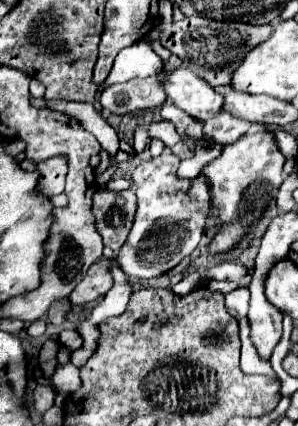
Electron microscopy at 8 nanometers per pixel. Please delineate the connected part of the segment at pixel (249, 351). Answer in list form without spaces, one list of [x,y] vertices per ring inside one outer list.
[[[242,322],[240,324],[240,340],[242,340],[242,358],[240,358],[240,366],[246,374],[268,374],[268,376],[276,377],[270,362],[264,362],[258,354],[256,354],[256,346],[250,342],[248,336],[248,326]]]

